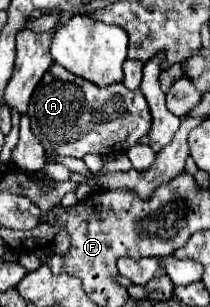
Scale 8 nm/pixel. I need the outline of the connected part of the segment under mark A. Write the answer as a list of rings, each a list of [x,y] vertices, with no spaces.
[[[54,64],[36,86],[28,116],[32,120],[32,132],[40,138],[46,152],[74,158],[82,158],[86,154],[126,152],[138,142],[138,138],[146,136],[152,126],[152,116],[140,90],[128,90],[122,82],[100,88],[58,64]]]

